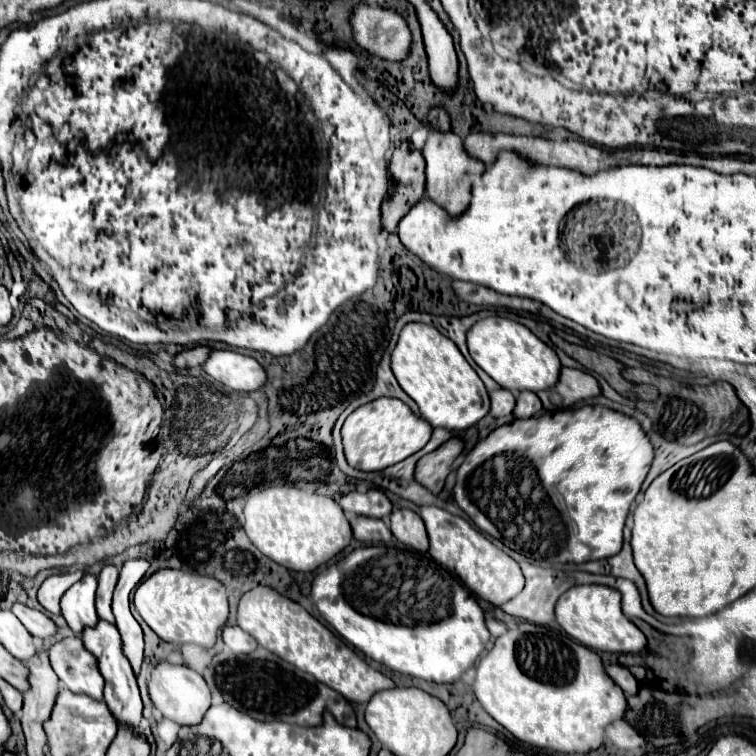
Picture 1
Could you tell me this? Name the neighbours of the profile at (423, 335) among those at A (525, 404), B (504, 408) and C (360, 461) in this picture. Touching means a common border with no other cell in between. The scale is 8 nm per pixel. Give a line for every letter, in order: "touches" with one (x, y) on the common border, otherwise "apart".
A: apart
B: touches (489, 404)
C: touches (426, 420)

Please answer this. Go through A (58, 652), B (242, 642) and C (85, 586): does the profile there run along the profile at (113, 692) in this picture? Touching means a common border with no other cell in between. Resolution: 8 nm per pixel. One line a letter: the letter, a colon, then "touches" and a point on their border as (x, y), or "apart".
A: touches (96, 665)
B: apart
C: touches (89, 626)

